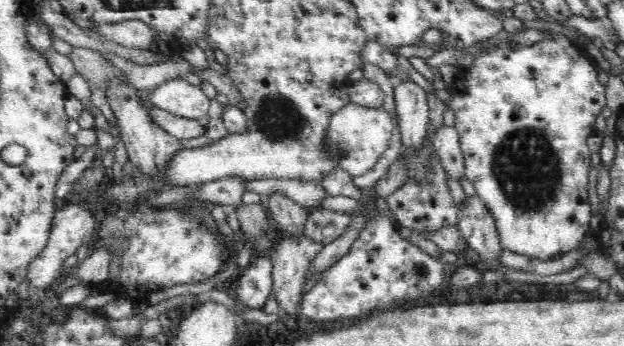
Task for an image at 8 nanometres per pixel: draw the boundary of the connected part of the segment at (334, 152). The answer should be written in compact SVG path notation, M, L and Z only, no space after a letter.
M345 103L329 117L321 137L321 153L333 160L333 165L343 168L352 176L371 171L391 141L393 119L383 107L365 107L358 103Z

